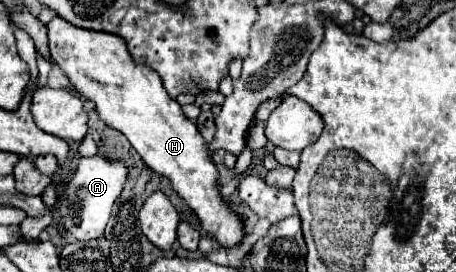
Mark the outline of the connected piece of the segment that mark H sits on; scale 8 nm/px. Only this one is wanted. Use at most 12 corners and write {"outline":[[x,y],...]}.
{"outline":[[47,24],[71,88],[221,246],[243,222],[197,126],[123,38]]}

